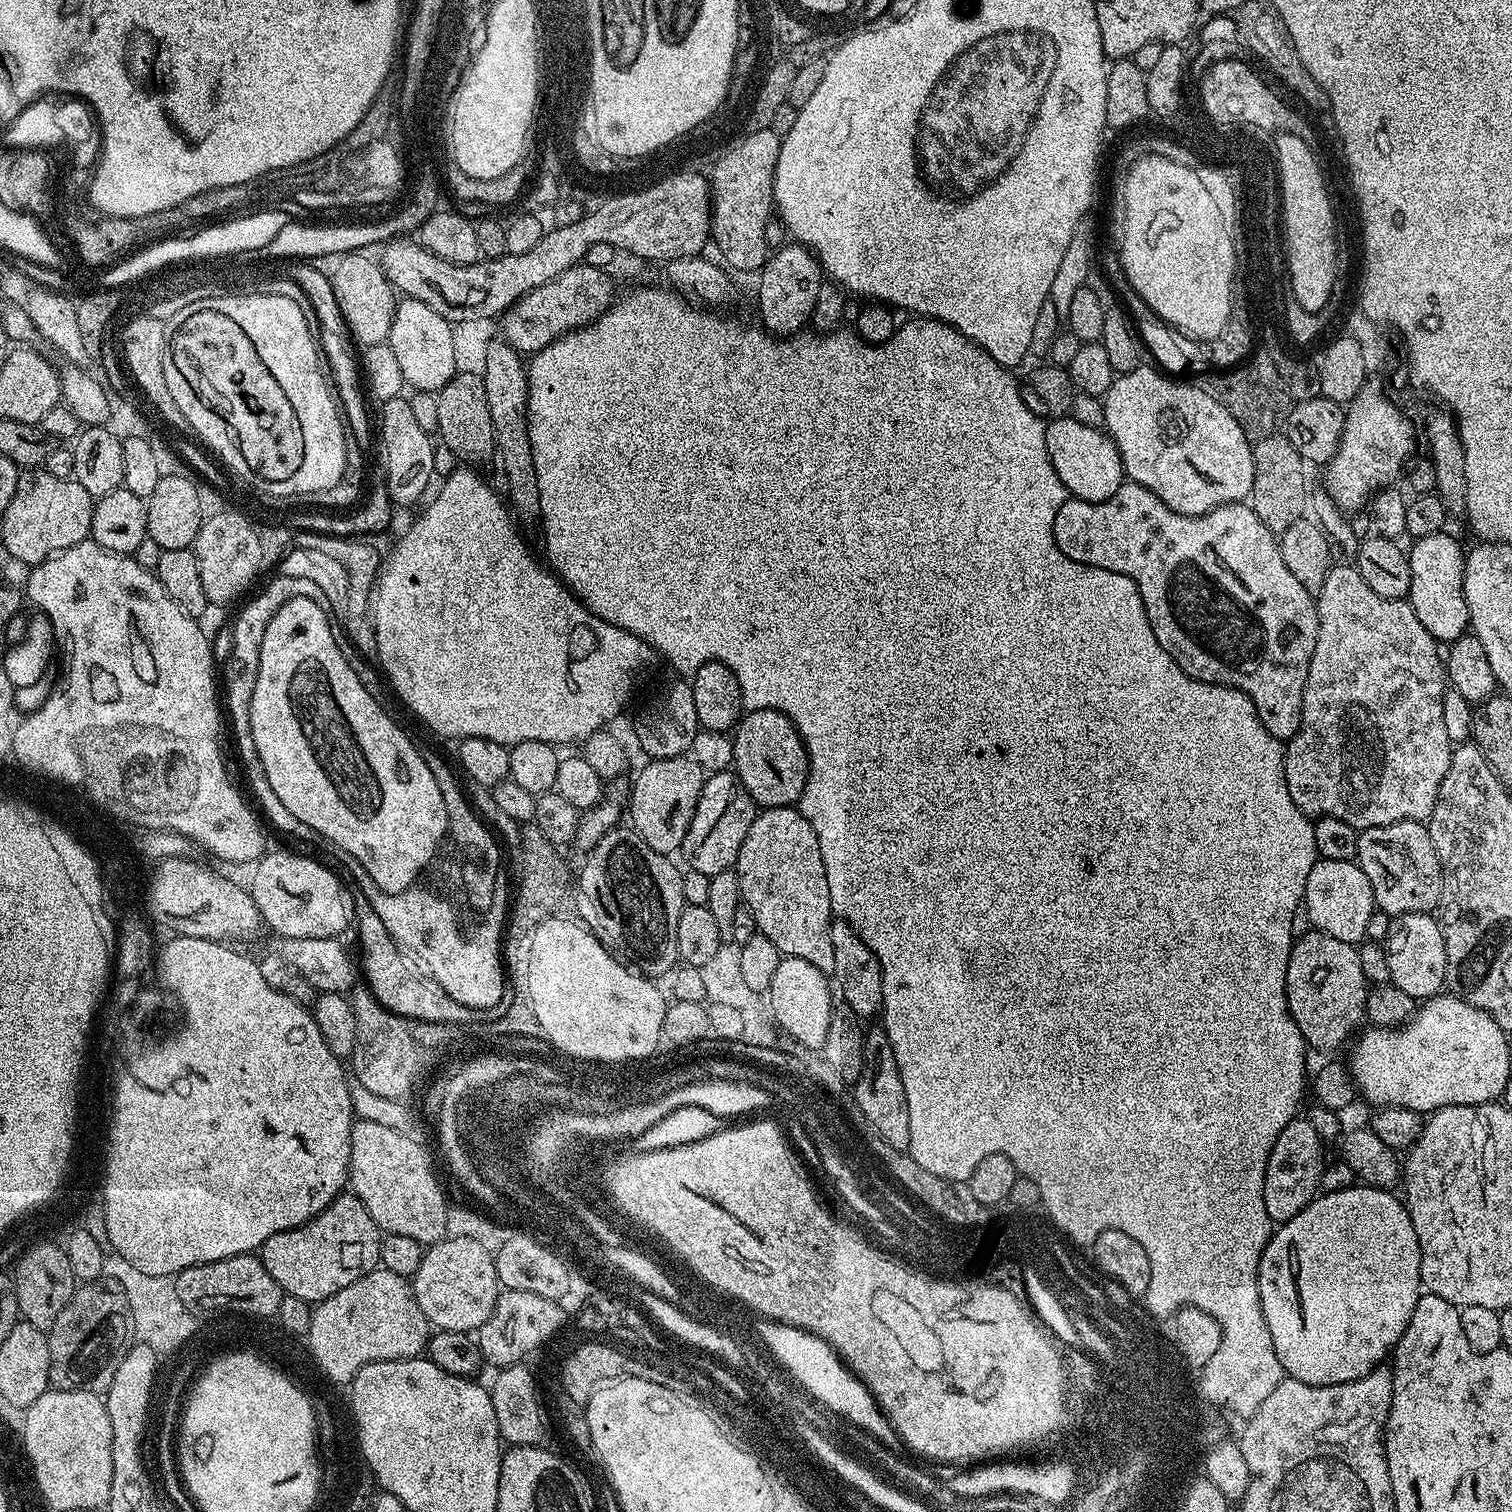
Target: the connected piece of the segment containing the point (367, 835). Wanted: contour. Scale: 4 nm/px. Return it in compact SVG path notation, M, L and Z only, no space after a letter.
M290 598L285 604L279 608L274 614L274 618L270 618L270 622L266 626L266 630L262 634L262 646L260 647L260 657L258 658L258 682L254 682L254 698L250 702L250 726L254 734L254 746L258 750L258 758L262 762L262 770L266 770L266 782L270 782L270 790L274 790L274 794L278 794L279 800L282 801L282 806L286 806L286 810L290 810L290 814L294 814L294 818L298 818L298 822L302 822L308 827L309 833L320 836L325 836L330 843L336 848L341 848L345 852L345 857L356 860L365 870L368 871L368 879L380 889L381 893L391 894L393 892L404 892L406 886L410 886L419 878L421 872L431 865L435 860L437 852L440 851L441 844L446 839L446 829L448 827L446 812L446 802L442 802L442 790L438 790L438 782L434 778L434 774L430 770L430 766L426 766L424 761L424 752L421 749L416 749L412 745L412 740L392 721L392 716L375 700L373 689L362 686L362 682L358 678L358 674L354 674L354 670L350 670L350 662L346 662L346 658L342 658L342 650L338 646L338 642L334 642L334 634L330 630L330 616L326 611L325 605L319 600L311 600L310 598Z

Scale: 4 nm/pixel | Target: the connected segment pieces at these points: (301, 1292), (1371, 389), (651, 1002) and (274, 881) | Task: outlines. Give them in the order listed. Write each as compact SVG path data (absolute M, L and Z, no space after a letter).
M341 1194L326 1206L312 1220L307 1220L301 1228L291 1228L285 1232L274 1234L274 1238L266 1238L266 1242L258 1250L262 1266L270 1273L270 1278L278 1282L281 1293L302 1298L310 1306L315 1306L321 1300L338 1294L338 1290L346 1290L350 1282L358 1282L367 1272L372 1272L380 1264L380 1228L370 1218L366 1206L355 1194Z
M1375 378L1365 382L1360 393L1347 405L1344 437L1340 439L1340 449L1328 461L1328 473L1324 476L1327 499L1343 513L1359 513L1360 507L1373 499L1377 489L1387 489L1393 483L1391 480L1403 473L1406 461L1413 455L1412 428L1404 418L1405 413L1395 406L1393 397L1387 391L1384 393L1383 386Z
M574 920L544 924L536 931L536 944L532 944L532 1000L536 1000L536 1018L540 1016L544 1032L561 1049L595 1060L619 1060L644 1056L649 1049L660 1048L664 1035L662 1022L669 1001L652 984L655 983L649 977L617 959L594 933L581 932L581 924Z
M272 852L255 865L250 891L260 911L261 921L284 940L340 938L350 928L354 916L354 896L324 864L292 852Z

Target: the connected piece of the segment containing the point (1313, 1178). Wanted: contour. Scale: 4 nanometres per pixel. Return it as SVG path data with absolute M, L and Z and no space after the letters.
M1296 1117L1291 1120L1271 1150L1267 1160L1266 1178L1263 1182L1263 1198L1265 1199L1267 1216L1274 1224L1281 1224L1294 1218L1319 1193L1324 1158L1320 1146L1320 1136L1315 1126Z

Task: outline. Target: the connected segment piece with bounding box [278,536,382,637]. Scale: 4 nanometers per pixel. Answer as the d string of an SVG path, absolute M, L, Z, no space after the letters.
M325 536L320 548L304 548L304 552L293 552L289 547L279 560L278 572L290 578L310 578L310 582L322 590L330 608L332 603L334 619L343 626L345 632L356 637L369 627L370 593L375 589L381 567L382 556L376 553L375 546L367 539Z

